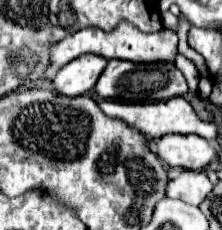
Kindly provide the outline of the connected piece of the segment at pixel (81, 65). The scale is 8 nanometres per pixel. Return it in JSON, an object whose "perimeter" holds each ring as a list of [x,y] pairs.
{"perimeter":[[[84,54],[60,68],[52,80],[54,92],[62,96],[82,96],[90,92],[106,66],[106,58]]]}

